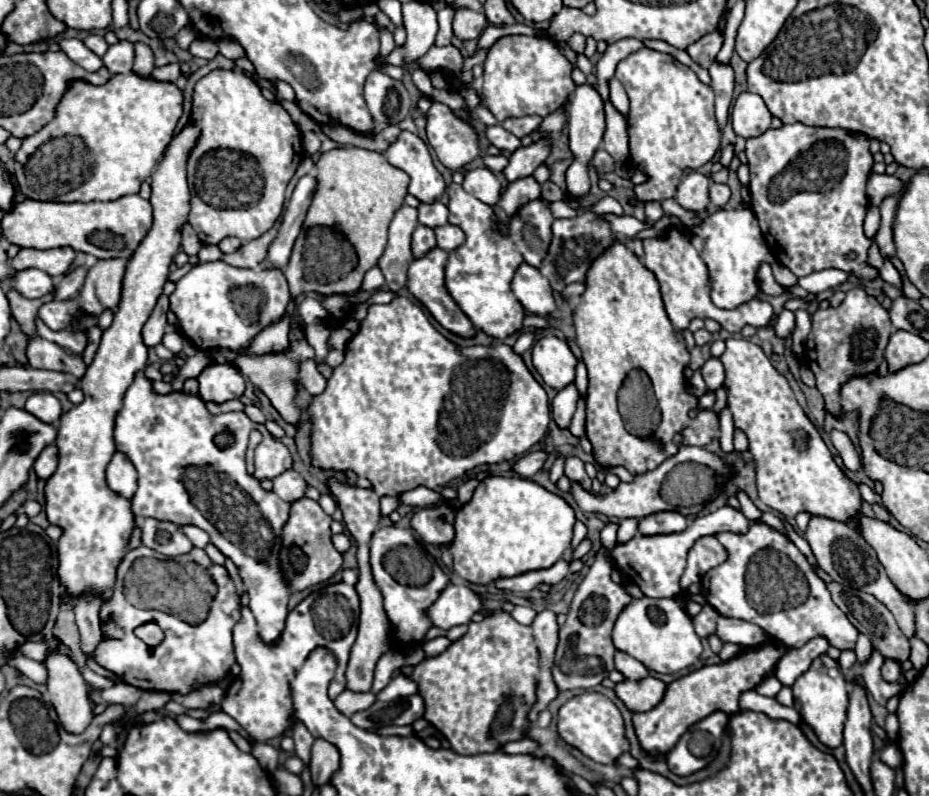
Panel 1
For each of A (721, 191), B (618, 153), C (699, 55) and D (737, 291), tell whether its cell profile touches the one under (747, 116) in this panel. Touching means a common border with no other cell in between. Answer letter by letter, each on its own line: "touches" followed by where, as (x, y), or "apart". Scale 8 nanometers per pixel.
A: apart
B: apart
C: apart
D: apart

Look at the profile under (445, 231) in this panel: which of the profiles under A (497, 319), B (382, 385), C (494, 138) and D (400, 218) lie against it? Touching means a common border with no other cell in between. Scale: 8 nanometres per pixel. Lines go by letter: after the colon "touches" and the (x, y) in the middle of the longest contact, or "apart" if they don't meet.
A: touches (463, 233)
B: apart
C: apart
D: apart

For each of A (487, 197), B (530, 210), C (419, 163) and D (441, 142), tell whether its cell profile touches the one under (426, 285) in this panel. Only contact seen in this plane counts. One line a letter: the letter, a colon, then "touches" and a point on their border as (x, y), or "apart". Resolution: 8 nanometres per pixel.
A: apart
B: apart
C: apart
D: apart

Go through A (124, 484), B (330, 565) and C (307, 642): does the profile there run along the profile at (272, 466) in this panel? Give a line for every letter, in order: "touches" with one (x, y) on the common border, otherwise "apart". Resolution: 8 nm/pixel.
A: touches (134, 470)
B: touches (279, 548)
C: touches (259, 633)

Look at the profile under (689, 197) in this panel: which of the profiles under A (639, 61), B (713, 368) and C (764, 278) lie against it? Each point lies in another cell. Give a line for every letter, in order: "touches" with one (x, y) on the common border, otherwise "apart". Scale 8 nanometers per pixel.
A: touches (682, 177)
B: apart
C: apart

